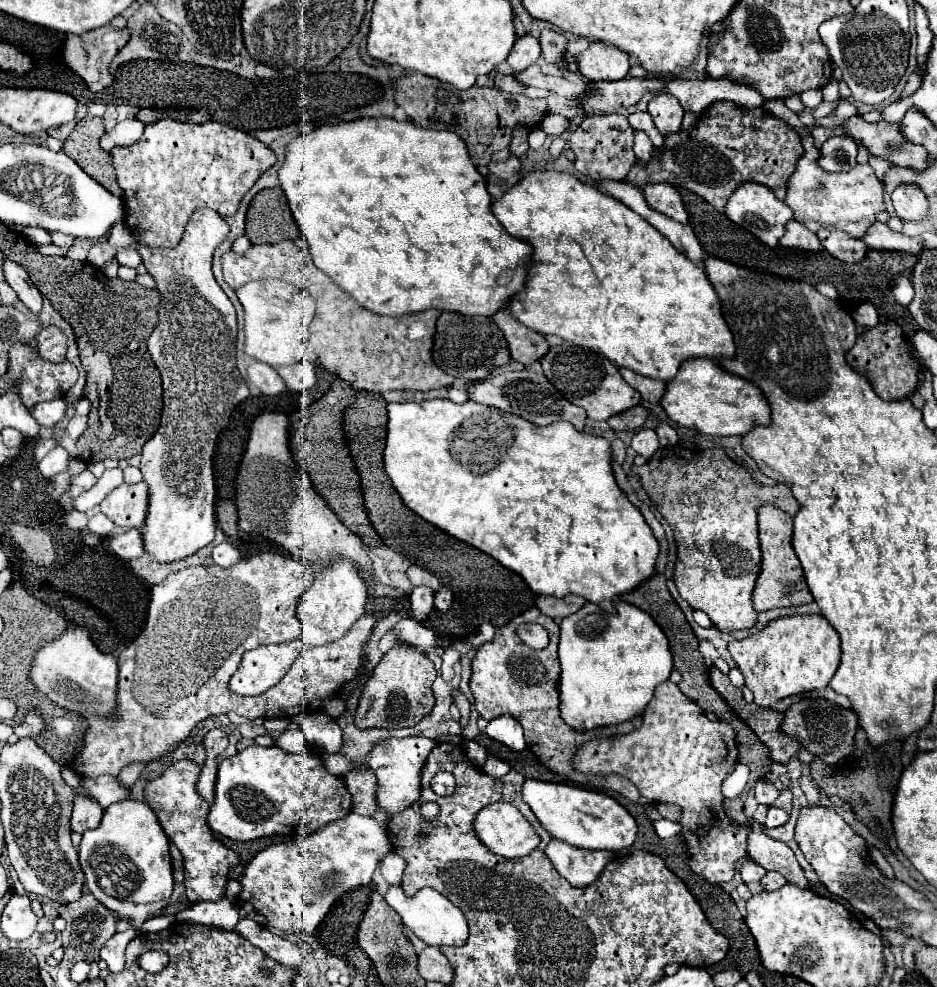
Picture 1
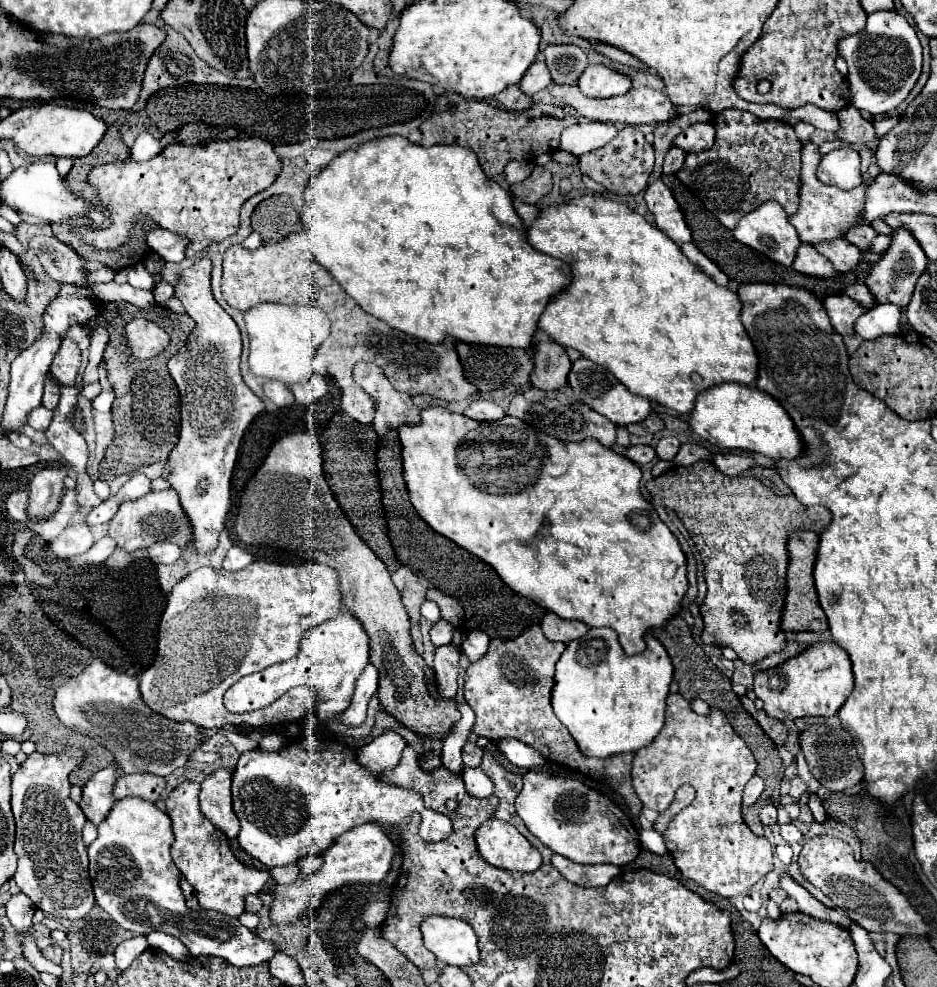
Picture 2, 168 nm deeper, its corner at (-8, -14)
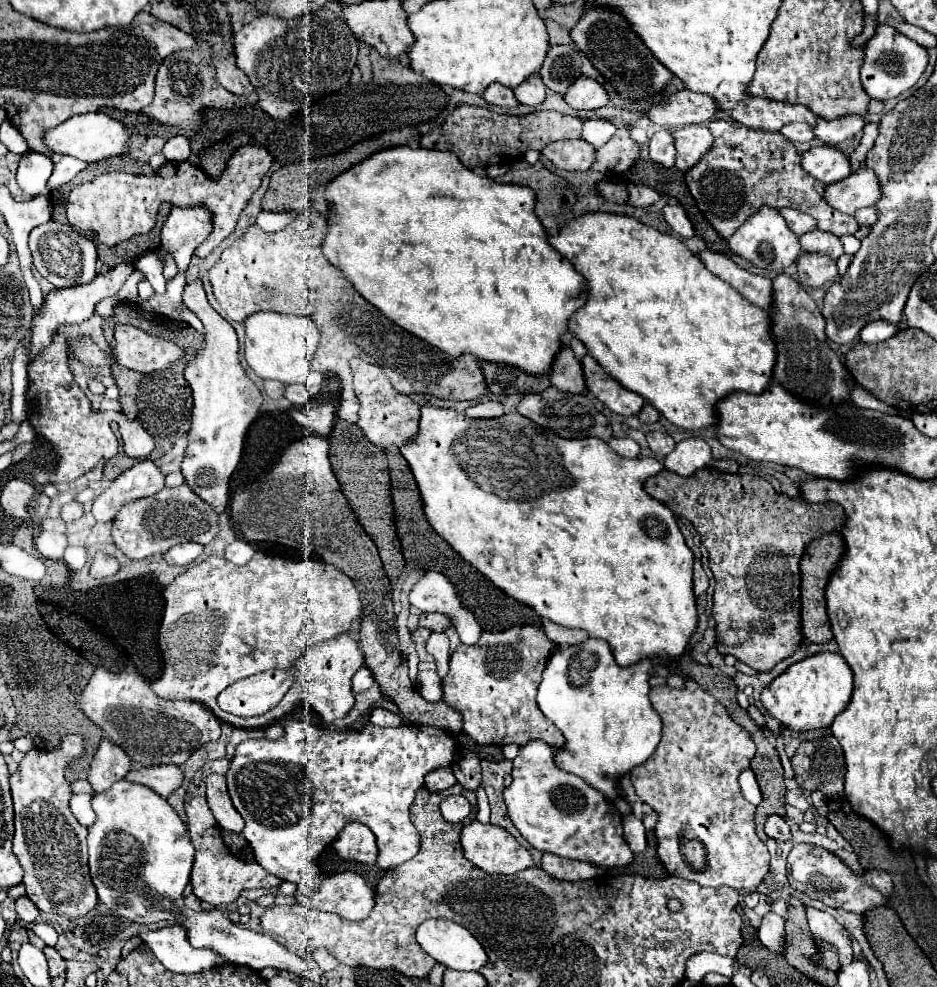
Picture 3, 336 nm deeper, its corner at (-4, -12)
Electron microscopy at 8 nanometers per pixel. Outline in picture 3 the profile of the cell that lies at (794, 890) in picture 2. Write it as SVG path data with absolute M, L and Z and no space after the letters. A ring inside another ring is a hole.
M806 906L806 916L808 916L810 932L812 932L814 940L818 942L818 946L834 944L838 948L842 966L846 962L850 962L852 946L850 946L850 938L848 938L846 928L840 922L836 922L836 918L832 914L816 910L816 908L810 908L810 906Z

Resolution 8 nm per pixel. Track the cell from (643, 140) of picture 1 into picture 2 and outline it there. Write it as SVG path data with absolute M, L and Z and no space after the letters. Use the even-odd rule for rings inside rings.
M652 182L646 192L646 204L650 212L656 216L656 226L666 232L676 244L690 242L690 228L686 226L684 214L680 212L678 202L664 182Z

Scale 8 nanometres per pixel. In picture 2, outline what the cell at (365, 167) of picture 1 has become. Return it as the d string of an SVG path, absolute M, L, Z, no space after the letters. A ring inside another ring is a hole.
M386 136L386 138L378 138L378 140L372 140L372 142L362 144L358 150L342 152L342 154L338 154L320 174L316 174L316 176L312 178L312 182L310 182L310 186L306 188L304 224L306 224L306 232L308 232L308 236L310 236L310 250L312 250L312 254L316 256L316 260L318 260L318 262L340 282L340 286L342 286L342 288L344 288L344 290L346 290L346 292L348 292L368 314L372 314L372 316L376 316L376 318L388 322L392 328L396 328L396 330L400 330L400 332L406 332L406 334L410 334L410 336L416 336L416 338L420 338L420 340L424 340L424 342L432 342L432 344L440 344L440 342L444 342L444 338L450 336L450 338L454 338L454 340L458 340L458 342L468 342L468 344L486 344L486 346L502 346L502 348L524 348L524 350L532 350L532 348L534 348L534 334L536 334L536 330L538 330L538 320L540 320L544 308L548 306L548 302L550 302L558 292L566 290L566 288L570 286L570 282L572 282L572 270L570 270L570 266L568 266L566 262L560 262L560 260L556 260L556 258L550 258L550 256L546 256L546 254L534 250L534 248L528 244L526 226L524 226L522 218L516 214L512 194L510 194L508 190L504 190L498 182L490 180L490 178L482 172L478 160L476 160L476 156L474 156L474 152L470 152L468 148L460 148L460 146L430 146L430 148L424 148L424 146L420 146L420 144L408 142L408 140L402 138L402 136Z

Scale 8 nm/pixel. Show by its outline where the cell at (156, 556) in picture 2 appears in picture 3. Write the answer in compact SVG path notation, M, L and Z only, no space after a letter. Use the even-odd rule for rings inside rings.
M186 542L186 544L172 546L164 554L164 560L172 566L188 566L188 564L196 562L200 556L202 556L202 546L194 544L194 542Z

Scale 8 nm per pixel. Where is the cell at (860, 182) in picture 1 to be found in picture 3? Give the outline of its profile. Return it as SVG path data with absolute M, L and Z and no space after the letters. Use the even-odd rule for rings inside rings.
M782 210L780 214L784 216L784 220L788 222L790 230L796 236L802 236L802 234L806 234L806 232L810 232L810 230L816 228L816 220L812 216L808 216L808 214L798 212L798 210Z

